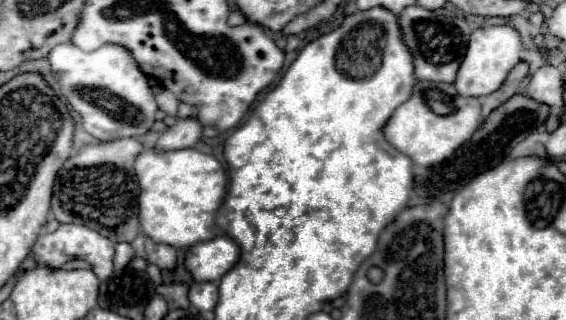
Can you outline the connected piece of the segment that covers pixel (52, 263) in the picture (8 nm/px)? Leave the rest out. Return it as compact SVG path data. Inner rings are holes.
M61 223L57 231L53 233L43 233L37 237L35 245L33 245L33 255L37 259L39 265L51 267L51 269L59 269L63 263L67 263L69 259L83 259L91 265L93 273L105 281L109 279L109 275L113 273L113 255L115 255L115 241L103 237L101 233L85 227L85 225L71 225L71 223Z

